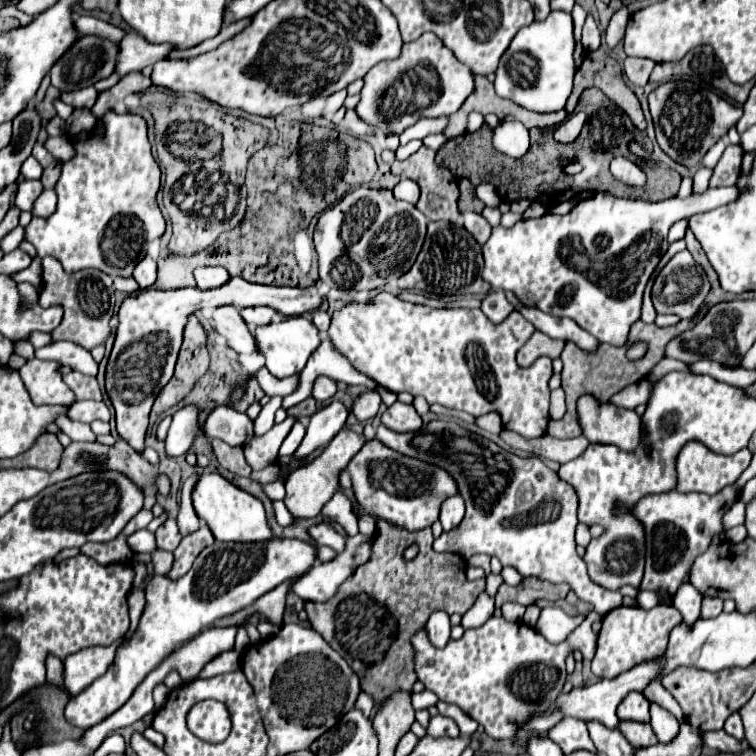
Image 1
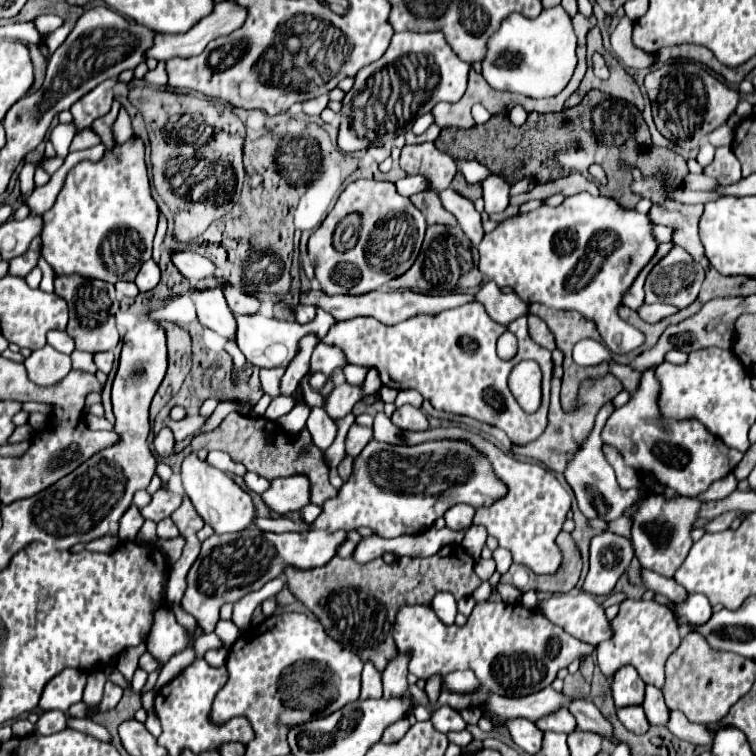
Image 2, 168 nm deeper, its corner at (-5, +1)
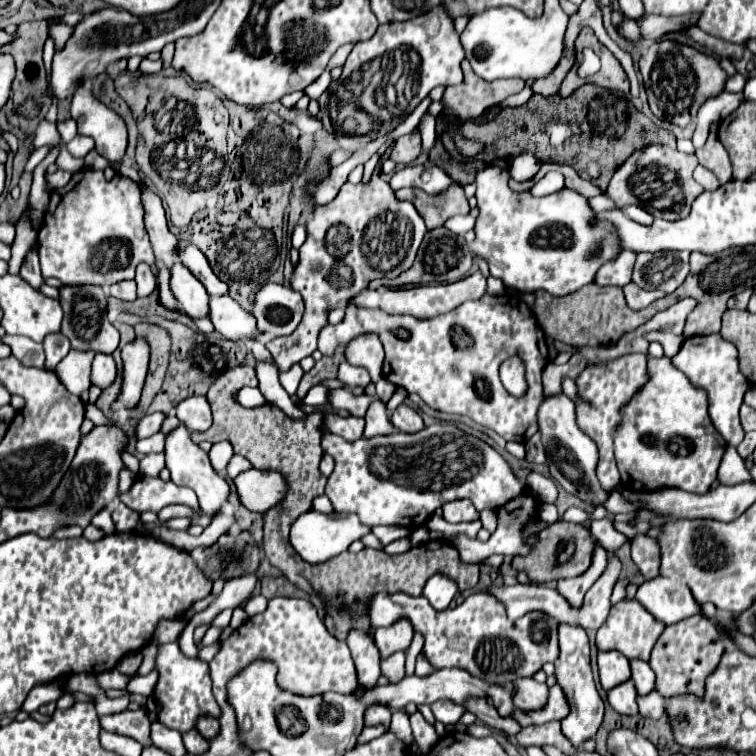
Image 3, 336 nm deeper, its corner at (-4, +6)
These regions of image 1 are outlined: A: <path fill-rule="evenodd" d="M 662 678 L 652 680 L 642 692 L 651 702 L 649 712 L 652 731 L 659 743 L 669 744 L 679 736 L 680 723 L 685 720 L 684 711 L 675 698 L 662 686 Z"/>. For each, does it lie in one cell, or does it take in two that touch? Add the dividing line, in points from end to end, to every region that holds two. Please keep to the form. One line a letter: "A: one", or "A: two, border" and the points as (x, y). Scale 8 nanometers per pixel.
A: two, border (651, 703), (654, 702), (661, 705), (680, 722)

